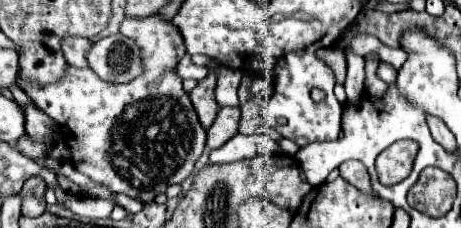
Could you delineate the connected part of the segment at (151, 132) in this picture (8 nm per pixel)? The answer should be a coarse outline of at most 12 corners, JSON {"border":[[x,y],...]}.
{"border":[[161,16],[123,20],[141,76],[17,84],[79,172],[153,202],[205,148]]}

